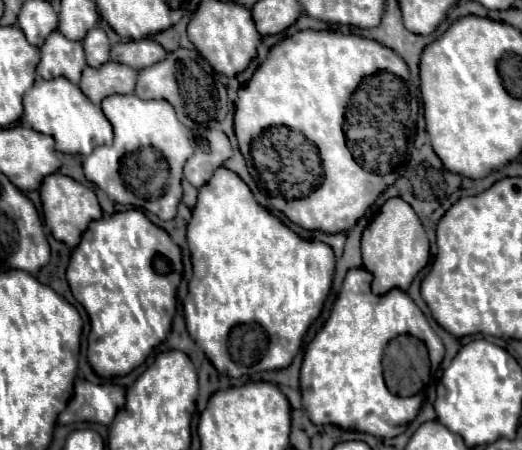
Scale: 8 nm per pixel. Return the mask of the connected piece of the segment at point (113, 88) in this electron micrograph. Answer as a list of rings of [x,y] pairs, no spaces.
[[[107,61],[101,67],[85,67],[79,81],[81,91],[99,105],[105,97],[115,93],[133,93],[137,81],[137,71],[123,65]]]

